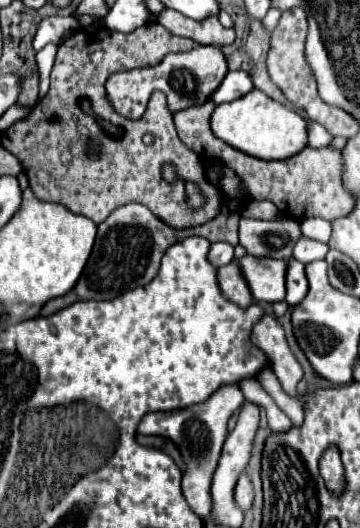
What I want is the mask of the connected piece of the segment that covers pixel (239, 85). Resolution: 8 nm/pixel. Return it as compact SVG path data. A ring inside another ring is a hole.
M228 71L228 75L222 81L222 85L214 91L212 101L216 105L226 103L226 101L234 101L234 99L250 93L252 89L254 89L252 77L246 71Z

